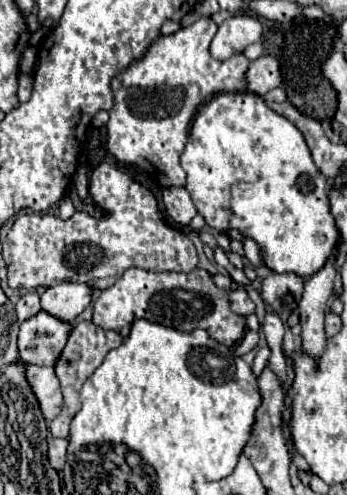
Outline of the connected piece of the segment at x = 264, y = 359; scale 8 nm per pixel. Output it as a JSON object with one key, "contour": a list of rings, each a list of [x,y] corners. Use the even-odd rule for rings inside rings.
{"contour":[[[260,349],[260,351],[258,351],[258,355],[256,355],[254,363],[252,363],[252,371],[254,371],[256,377],[260,375],[260,371],[264,371],[264,367],[266,367],[266,363],[268,363],[268,357],[270,357],[270,349]]]}

